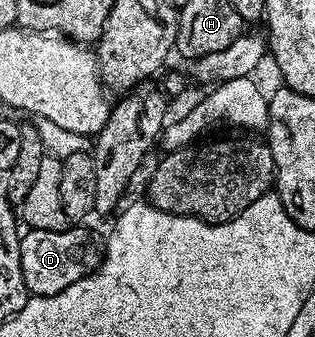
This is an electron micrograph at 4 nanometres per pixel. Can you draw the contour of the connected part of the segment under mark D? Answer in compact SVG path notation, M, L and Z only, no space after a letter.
M70 225L64 231L29 229L19 238L20 273L31 296L55 295L97 271L104 258L103 244L98 244L93 233L82 227L85 226Z

